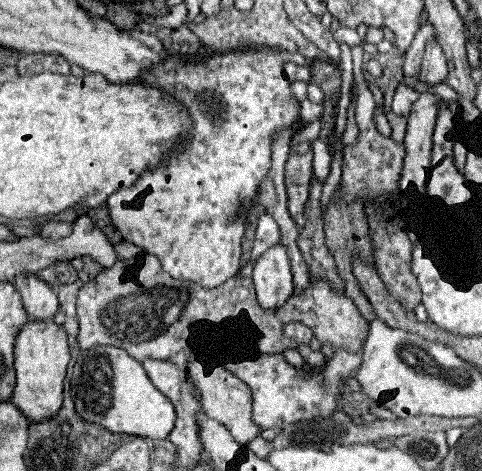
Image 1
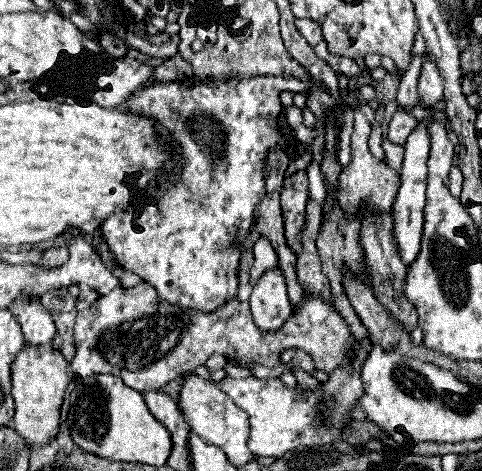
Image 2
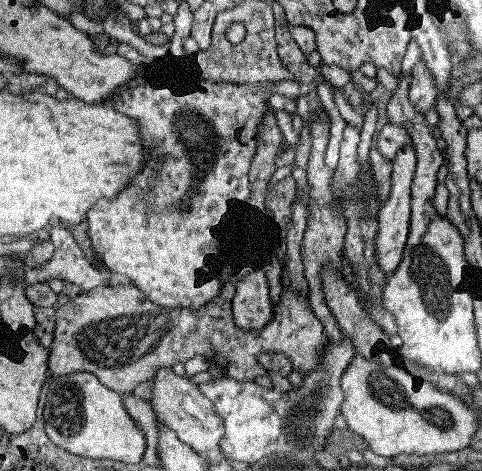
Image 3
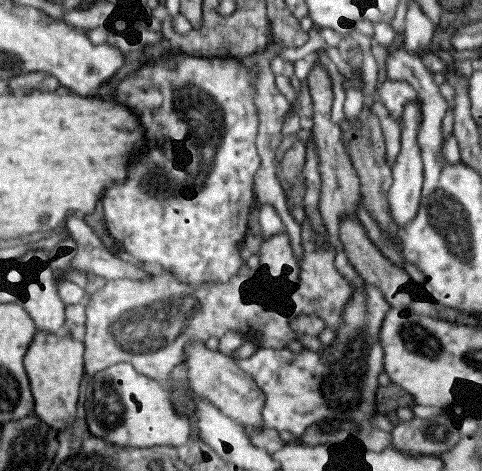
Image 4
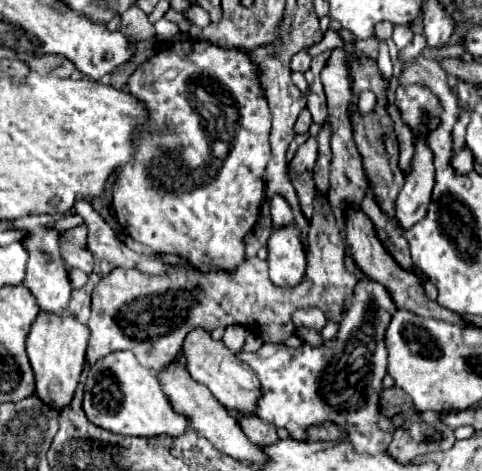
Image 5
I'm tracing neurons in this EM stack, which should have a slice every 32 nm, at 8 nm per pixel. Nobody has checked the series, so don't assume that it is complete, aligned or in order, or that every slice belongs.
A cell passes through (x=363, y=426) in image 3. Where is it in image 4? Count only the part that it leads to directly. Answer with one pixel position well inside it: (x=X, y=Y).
(x=442, y=364)

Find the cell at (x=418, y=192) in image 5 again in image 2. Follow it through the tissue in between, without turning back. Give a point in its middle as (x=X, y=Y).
(x=412, y=197)

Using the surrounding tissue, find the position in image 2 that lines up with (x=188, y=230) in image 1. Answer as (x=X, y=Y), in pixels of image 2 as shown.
(x=185, y=257)

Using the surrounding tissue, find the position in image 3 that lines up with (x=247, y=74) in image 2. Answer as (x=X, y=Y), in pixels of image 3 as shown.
(x=239, y=77)

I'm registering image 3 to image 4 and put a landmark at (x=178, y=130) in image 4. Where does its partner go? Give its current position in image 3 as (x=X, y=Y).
(x=172, y=149)

